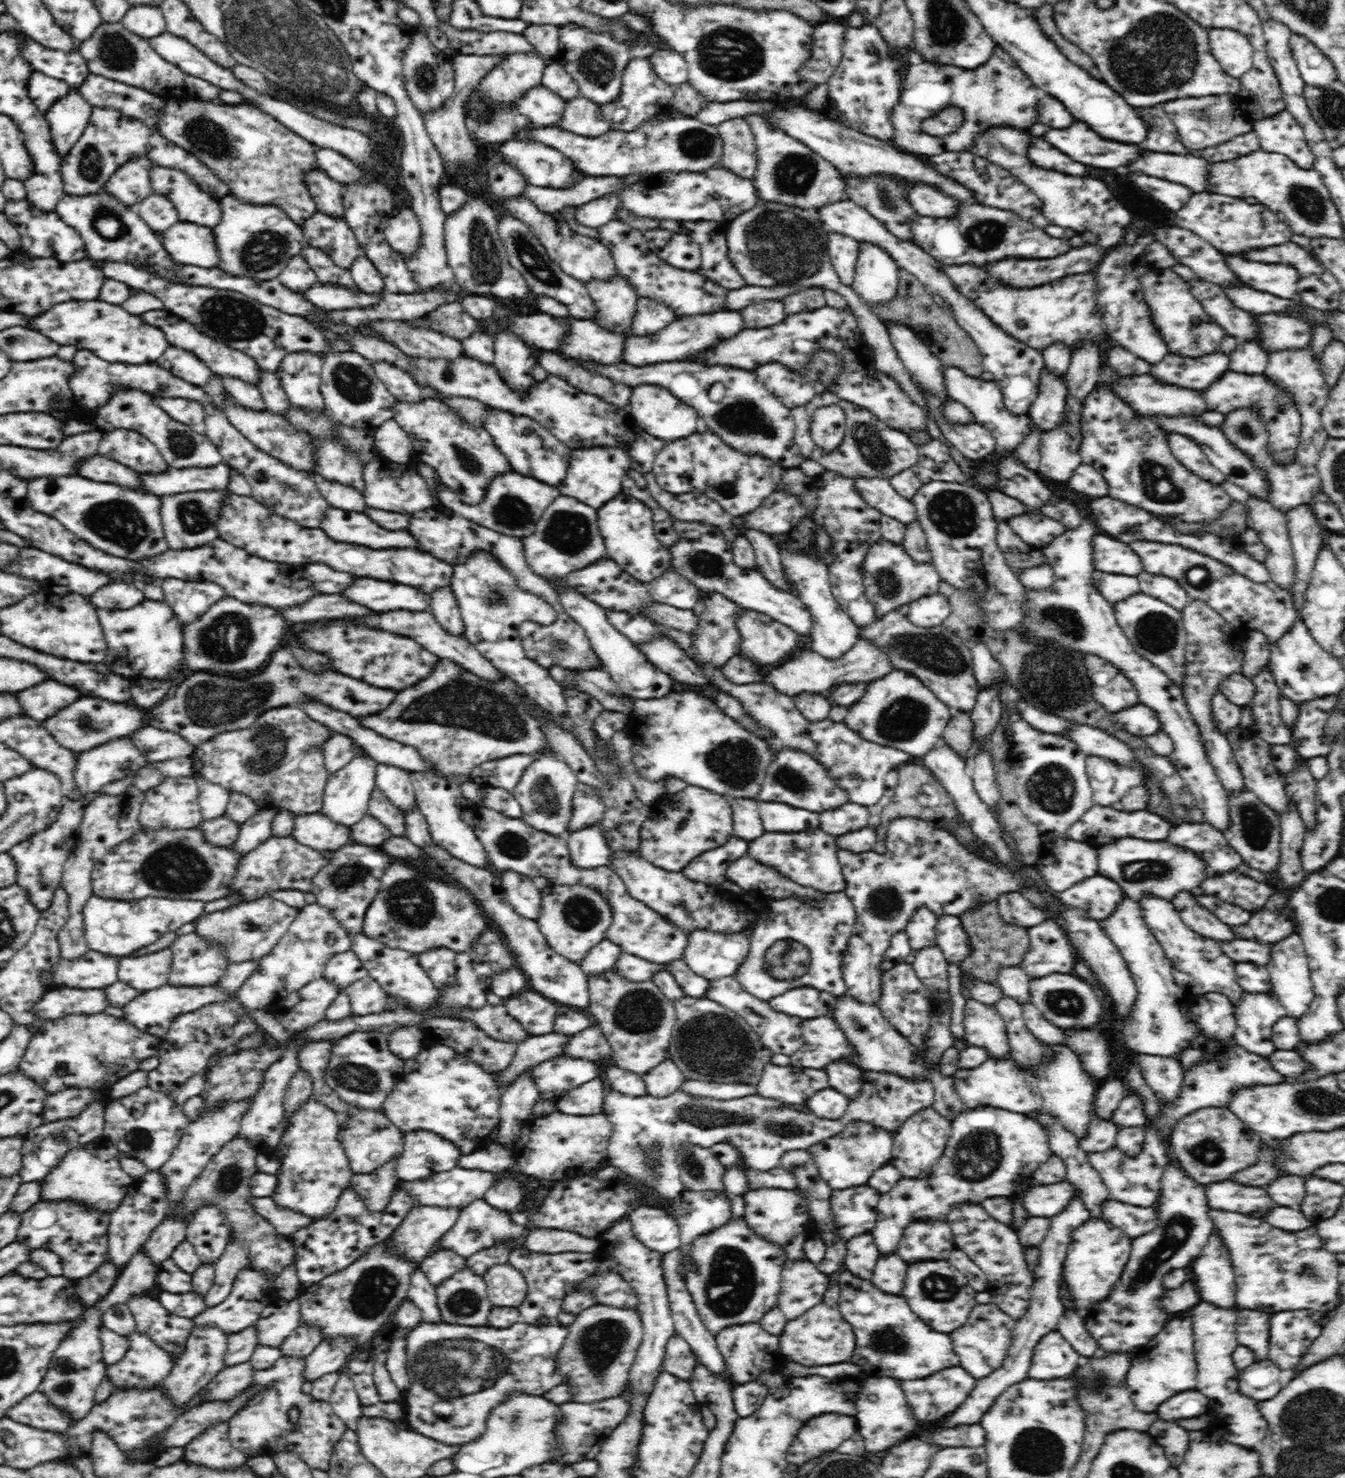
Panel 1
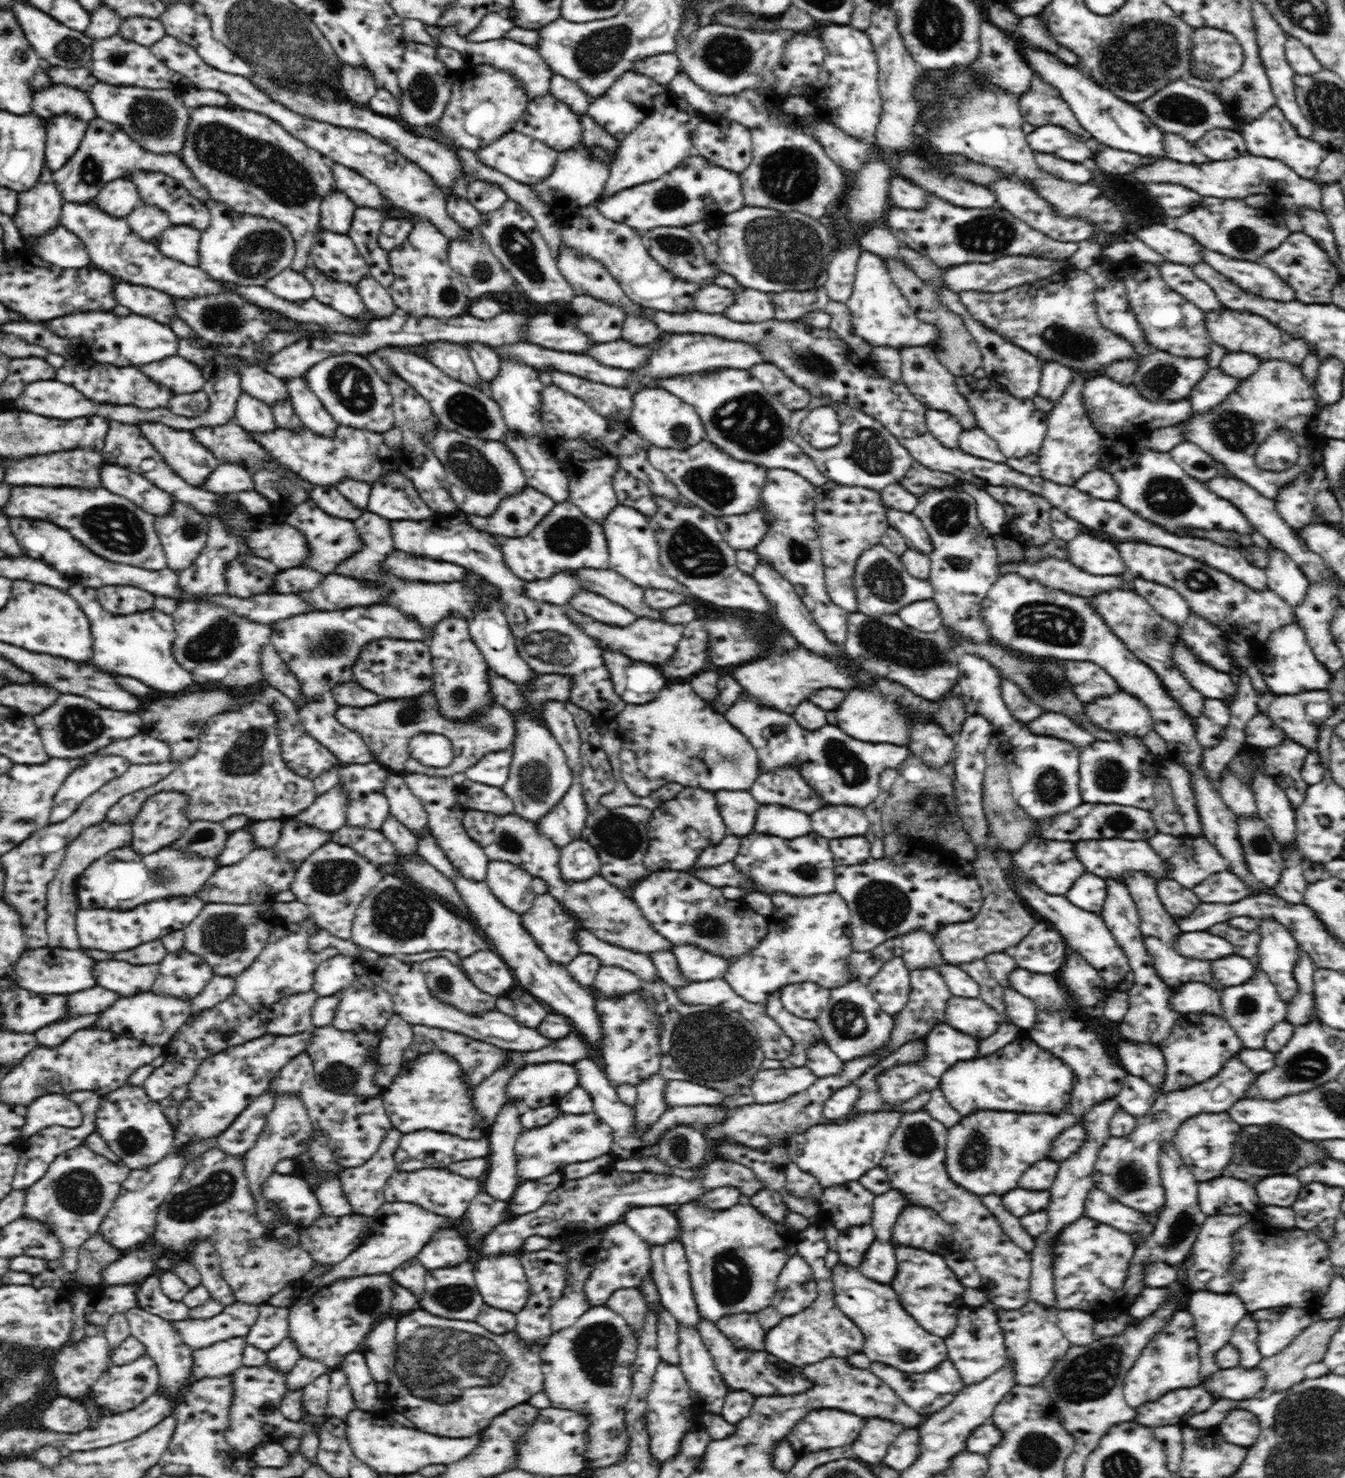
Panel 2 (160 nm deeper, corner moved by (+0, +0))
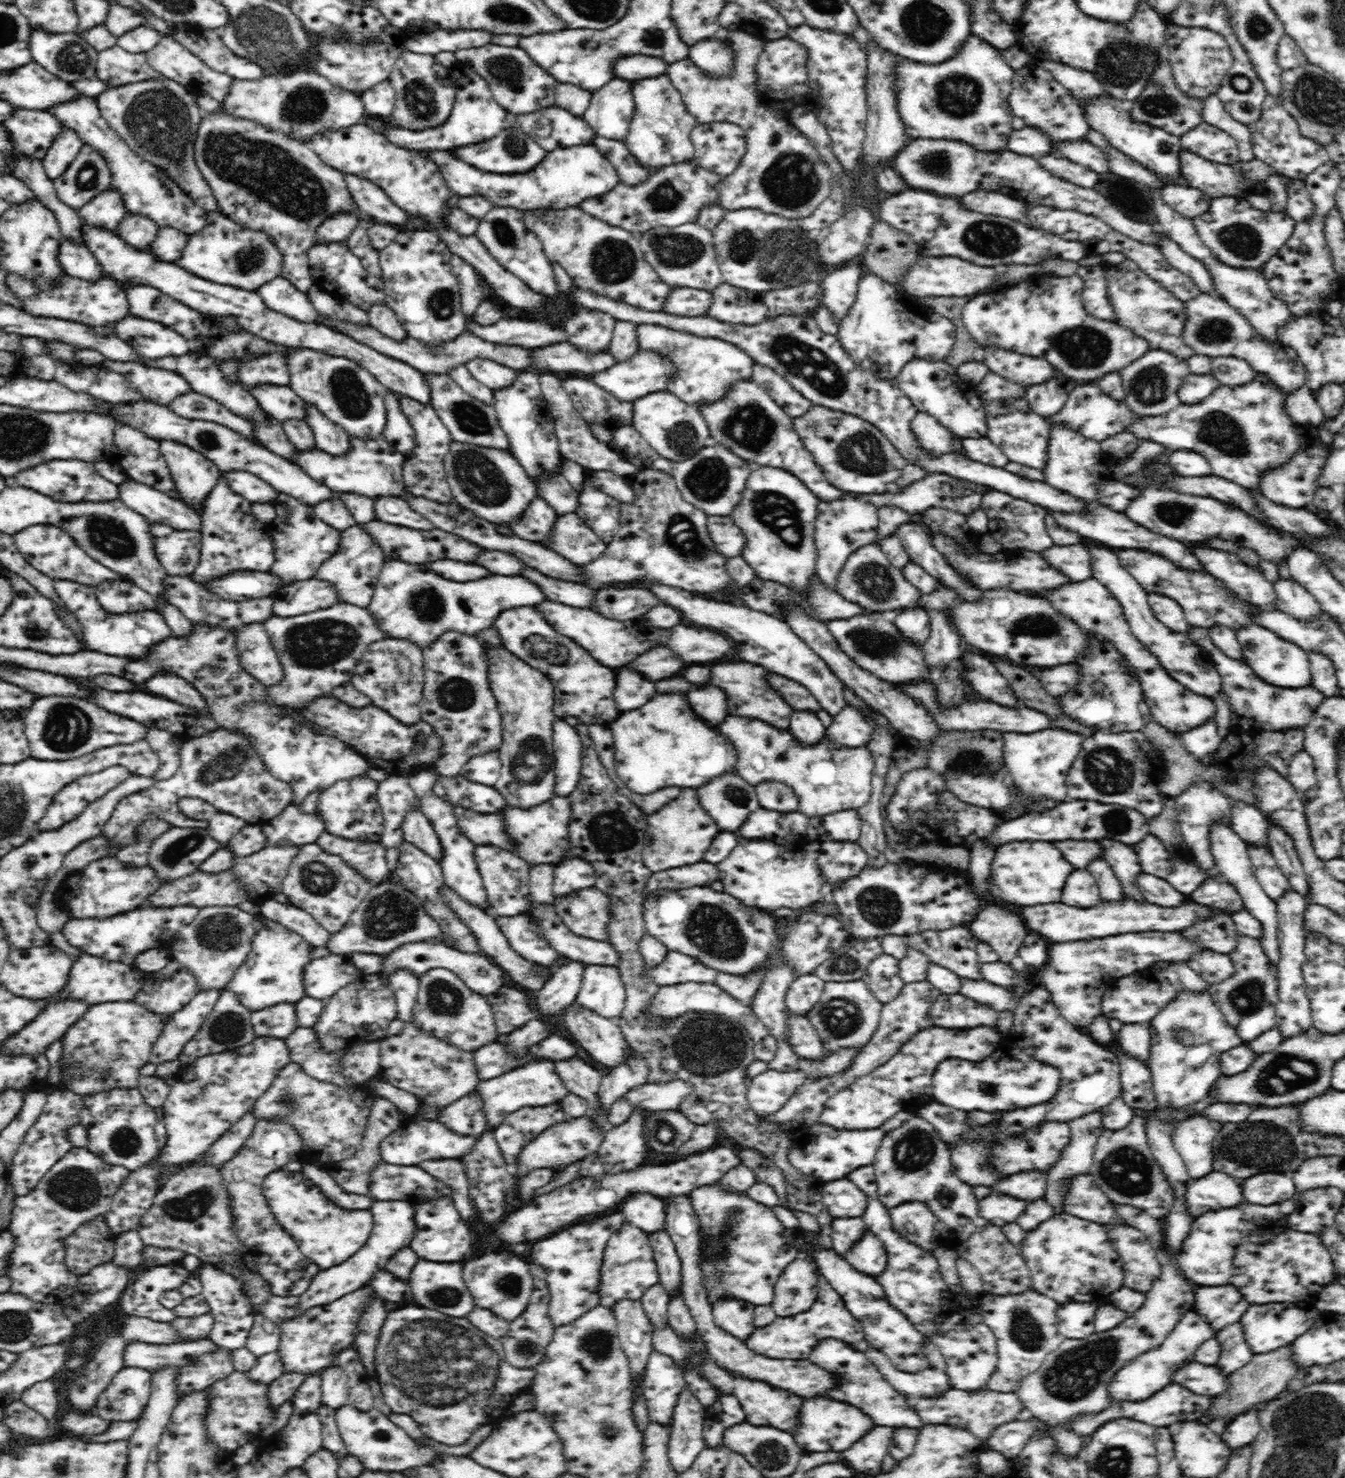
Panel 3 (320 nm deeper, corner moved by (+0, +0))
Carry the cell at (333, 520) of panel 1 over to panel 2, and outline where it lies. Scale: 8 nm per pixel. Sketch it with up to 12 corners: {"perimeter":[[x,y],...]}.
{"perimeter":[[312,498],[286,524],[307,540],[299,566],[334,573],[363,545],[350,520],[328,516]]}

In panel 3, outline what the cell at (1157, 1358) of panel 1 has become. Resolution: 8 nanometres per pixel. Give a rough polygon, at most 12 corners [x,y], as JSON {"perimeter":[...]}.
{"perimeter":[[1196,1312],[1158,1348],[1115,1372],[1114,1401],[1138,1402],[1172,1384],[1177,1366],[1214,1336]]}

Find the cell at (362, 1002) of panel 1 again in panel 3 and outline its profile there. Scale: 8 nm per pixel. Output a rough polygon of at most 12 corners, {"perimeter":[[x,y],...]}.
{"perimeter":[[379,973],[333,994],[313,1026],[326,1052],[379,1041],[397,1018]]}

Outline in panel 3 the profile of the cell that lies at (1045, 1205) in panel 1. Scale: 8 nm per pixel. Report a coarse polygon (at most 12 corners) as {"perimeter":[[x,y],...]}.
{"perimeter":[[990,1194],[978,1214],[996,1226],[1014,1222],[1026,1202]]}

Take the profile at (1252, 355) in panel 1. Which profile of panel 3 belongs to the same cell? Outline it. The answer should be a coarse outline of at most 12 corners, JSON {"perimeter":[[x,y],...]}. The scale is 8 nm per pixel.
{"perimeter":[[1233,356],[1211,360],[1214,378],[1224,386],[1254,380],[1256,372]]}

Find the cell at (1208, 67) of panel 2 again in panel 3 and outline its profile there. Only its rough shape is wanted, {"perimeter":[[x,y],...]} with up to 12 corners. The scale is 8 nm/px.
{"perimeter":[[1202,27],[1166,29],[1164,55],[1190,98],[1217,94],[1228,43]]}

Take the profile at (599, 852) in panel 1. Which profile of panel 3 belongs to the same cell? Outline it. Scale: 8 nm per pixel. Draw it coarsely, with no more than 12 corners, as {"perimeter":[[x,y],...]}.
{"perimeter":[[581,858],[554,865],[553,895],[593,886],[594,867]]}

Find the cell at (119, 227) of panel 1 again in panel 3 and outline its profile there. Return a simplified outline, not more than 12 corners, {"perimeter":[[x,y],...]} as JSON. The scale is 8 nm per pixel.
{"perimeter":[[83,224],[107,276],[232,317],[264,340],[353,360],[398,396],[430,404],[422,371],[318,322],[256,290],[204,280],[118,230]]}

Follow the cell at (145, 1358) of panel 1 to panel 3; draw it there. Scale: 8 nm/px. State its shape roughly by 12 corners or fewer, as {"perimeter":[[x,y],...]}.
{"perimeter":[[116,1372],[93,1413],[110,1422],[139,1420],[152,1372]]}

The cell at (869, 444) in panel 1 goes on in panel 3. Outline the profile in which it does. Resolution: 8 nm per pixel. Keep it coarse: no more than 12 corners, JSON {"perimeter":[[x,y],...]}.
{"perimeter":[[813,404],[793,425],[828,482],[882,494],[907,460],[867,420]]}

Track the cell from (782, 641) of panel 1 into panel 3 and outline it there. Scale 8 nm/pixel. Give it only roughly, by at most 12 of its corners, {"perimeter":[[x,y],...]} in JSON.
{"perimeter":[[670,628],[666,646],[684,662],[732,654],[730,638],[712,630]]}

